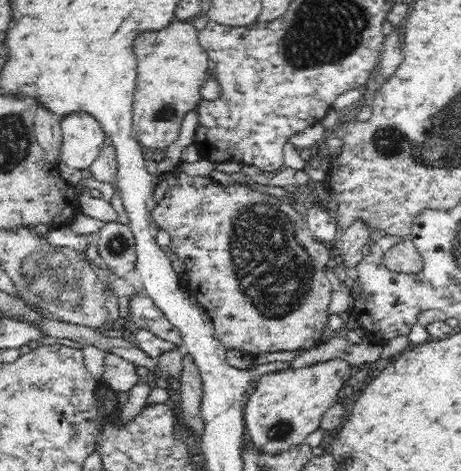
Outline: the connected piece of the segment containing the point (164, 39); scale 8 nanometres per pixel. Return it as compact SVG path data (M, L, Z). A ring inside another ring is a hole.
M174 22L165 33L145 33L135 45L137 87L133 91L132 135L143 147L165 149L177 143L185 115L201 99L209 59L199 45L198 32L191 23Z

